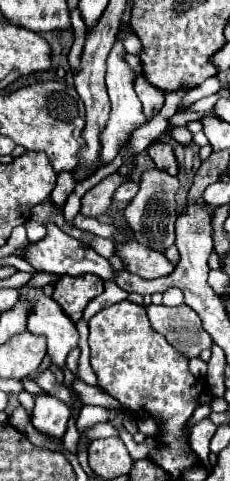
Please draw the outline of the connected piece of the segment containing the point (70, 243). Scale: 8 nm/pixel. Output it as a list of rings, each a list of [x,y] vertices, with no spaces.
[[[52,223],[48,225],[48,235],[46,235],[42,241],[38,241],[38,243],[34,243],[34,245],[28,247],[26,261],[32,263],[38,271],[48,271],[48,273],[56,273],[56,275],[94,273],[94,275],[98,275],[100,279],[110,279],[112,273],[114,273],[112,267],[110,267],[110,263],[108,263],[104,257],[100,257],[94,249],[82,245],[80,241],[72,239],[70,235],[66,235],[64,231],[60,231],[60,229],[58,229],[56,225],[52,225]]]

